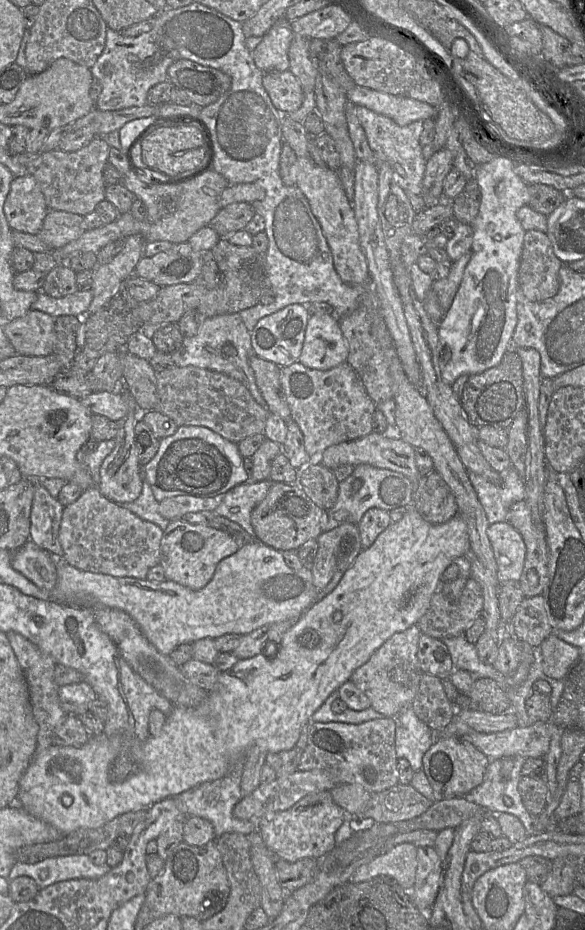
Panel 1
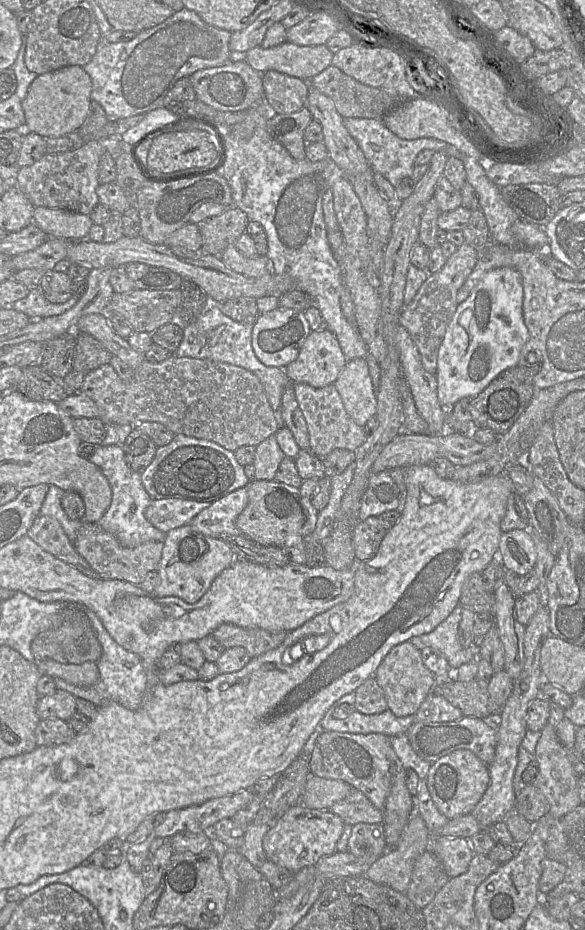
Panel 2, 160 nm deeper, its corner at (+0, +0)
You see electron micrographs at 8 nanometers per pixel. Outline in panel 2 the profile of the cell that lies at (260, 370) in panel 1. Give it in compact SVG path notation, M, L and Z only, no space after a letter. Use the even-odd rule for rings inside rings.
M289 386L283 393L281 410L284 426L290 429L301 449L309 450L310 442L306 420L299 408L292 386Z

